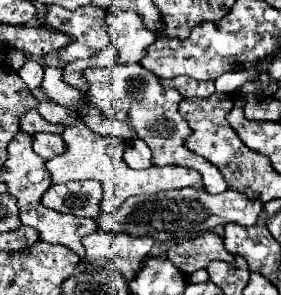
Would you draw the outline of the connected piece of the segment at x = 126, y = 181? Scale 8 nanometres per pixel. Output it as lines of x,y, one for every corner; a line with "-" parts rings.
77,119
71,127
63,131
63,141
65,141
65,153
51,157
47,161
47,169
51,173
51,181
55,183
55,171
67,171
67,181
79,181
79,179
97,179
103,183
105,193
103,201
99,203
103,213
115,211
127,197
133,195
153,195
161,191
171,191
171,189
183,189
183,187
193,187
197,191
205,191
201,185
201,175
195,173
195,169
185,169
185,167
149,167
143,171
131,169
123,161
123,151
125,143
117,137
103,137
91,133
81,119

